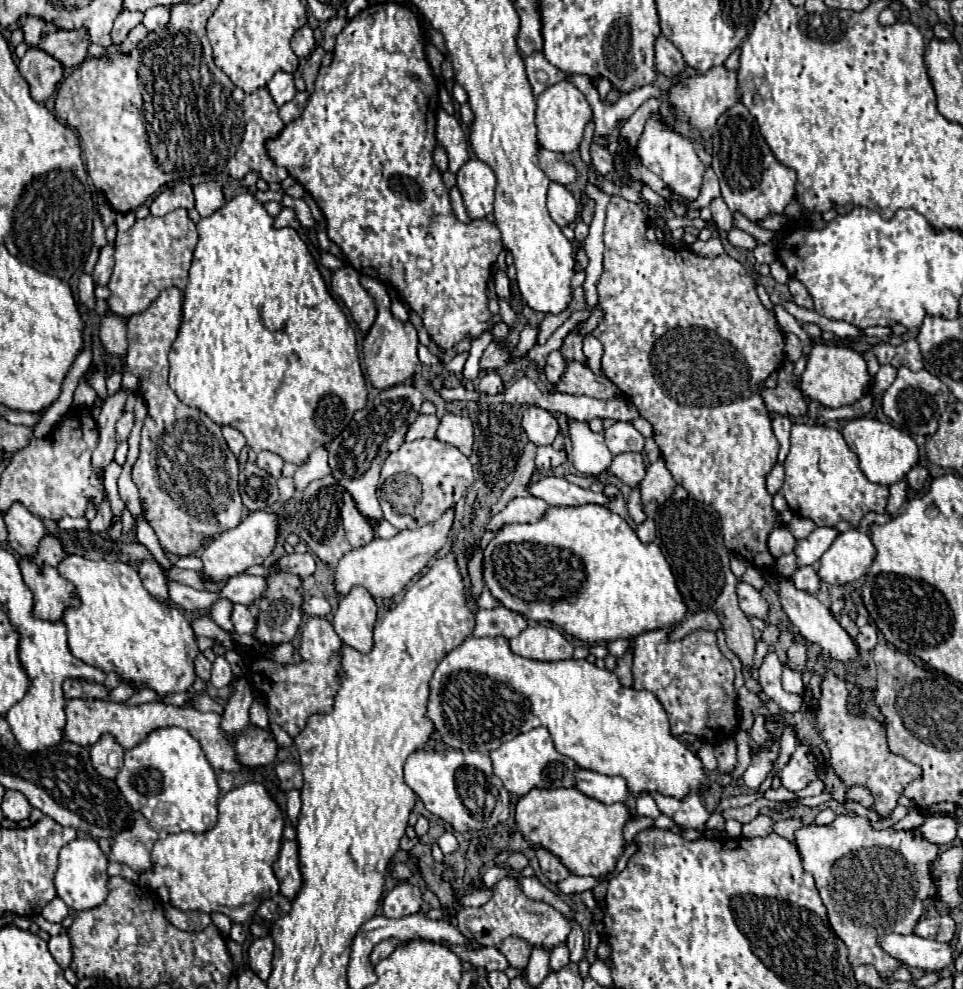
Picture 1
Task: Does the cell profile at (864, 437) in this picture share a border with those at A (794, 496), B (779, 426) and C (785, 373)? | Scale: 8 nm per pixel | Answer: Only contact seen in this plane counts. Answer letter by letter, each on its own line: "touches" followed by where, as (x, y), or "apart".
A: touches (859, 462)
B: apart
C: apart

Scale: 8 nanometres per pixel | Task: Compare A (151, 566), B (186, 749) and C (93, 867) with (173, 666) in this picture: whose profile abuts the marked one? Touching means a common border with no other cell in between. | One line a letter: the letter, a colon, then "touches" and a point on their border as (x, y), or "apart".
A: touches (146, 588)
B: apart
C: apart

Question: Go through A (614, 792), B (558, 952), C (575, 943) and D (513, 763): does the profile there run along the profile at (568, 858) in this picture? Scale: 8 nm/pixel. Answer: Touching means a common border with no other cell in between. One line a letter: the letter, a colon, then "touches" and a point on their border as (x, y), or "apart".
A: touches (598, 799)
B: apart
C: apart
D: touches (547, 788)

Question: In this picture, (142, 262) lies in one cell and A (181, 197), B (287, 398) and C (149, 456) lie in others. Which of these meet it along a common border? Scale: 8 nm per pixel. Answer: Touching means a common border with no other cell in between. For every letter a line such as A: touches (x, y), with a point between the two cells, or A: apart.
A: touches (169, 213)
B: touches (192, 257)
C: touches (155, 299)

